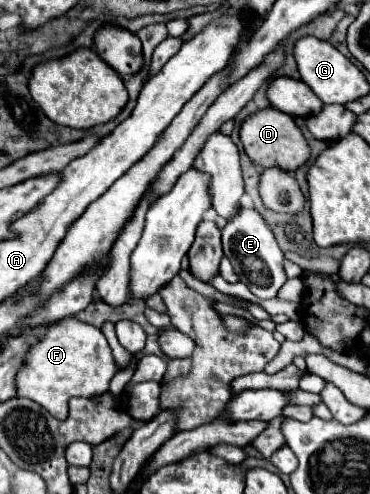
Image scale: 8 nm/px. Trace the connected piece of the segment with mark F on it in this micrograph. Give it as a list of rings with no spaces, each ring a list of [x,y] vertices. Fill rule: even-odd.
[[[64,318],[48,328],[48,332],[26,352],[16,374],[16,396],[32,400],[46,408],[54,418],[64,420],[72,396],[94,398],[106,394],[116,372],[118,368],[102,330],[76,318]]]

